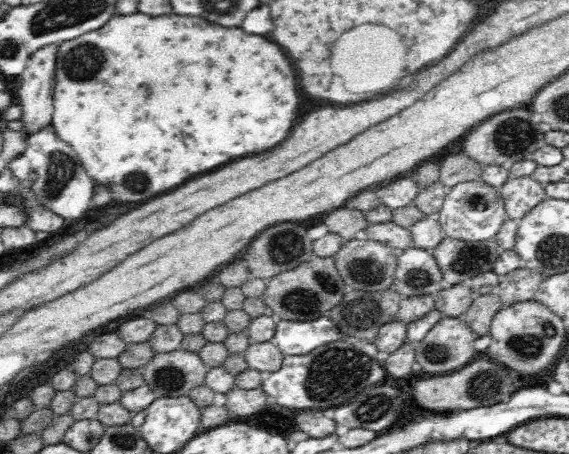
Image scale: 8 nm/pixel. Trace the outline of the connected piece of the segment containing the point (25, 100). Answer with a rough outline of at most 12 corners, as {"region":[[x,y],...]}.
{"region":[[39,48],[17,98],[31,135],[52,122],[58,48]]}

